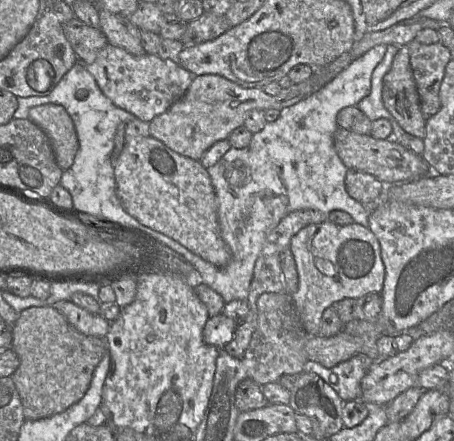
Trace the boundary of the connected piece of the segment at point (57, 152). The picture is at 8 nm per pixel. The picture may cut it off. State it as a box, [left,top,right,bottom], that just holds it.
[28,103,79,169]

